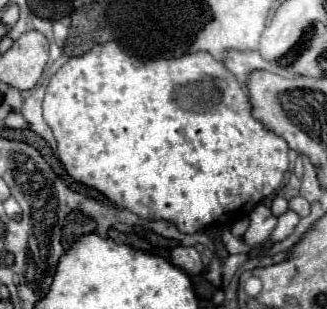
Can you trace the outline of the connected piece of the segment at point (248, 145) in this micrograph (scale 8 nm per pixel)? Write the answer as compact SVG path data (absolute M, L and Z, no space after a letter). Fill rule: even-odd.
M107 41L103 45L95 45L89 53L81 57L69 59L49 81L43 101L43 117L47 125L53 129L55 141L57 141L57 153L61 163L65 165L67 173L89 187L99 189L105 197L109 197L117 207L129 209L137 213L143 219L165 219L177 225L181 233L195 233L211 223L235 223L247 213L253 211L257 203L261 203L265 197L269 197L279 185L283 183L283 175L289 167L289 147L287 143L267 131L257 119L251 117L251 107L245 89L239 85L235 75L221 63L211 57L211 53L185 53L177 59L139 59L135 55L129 55L123 51L117 41Z

